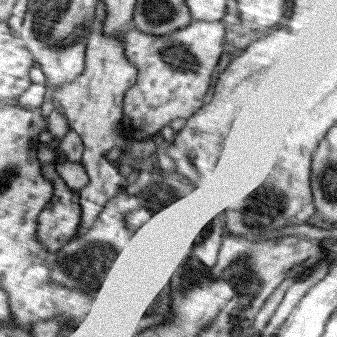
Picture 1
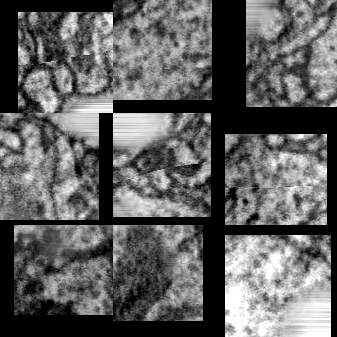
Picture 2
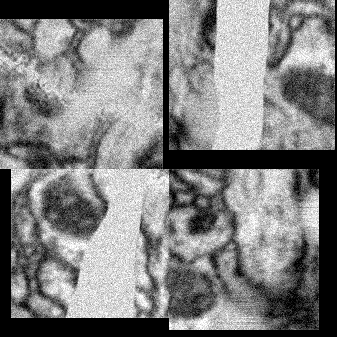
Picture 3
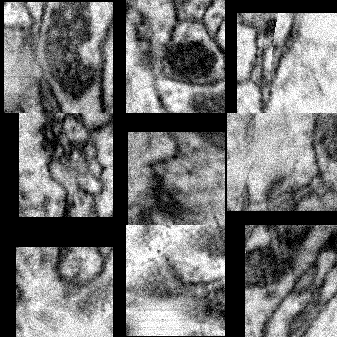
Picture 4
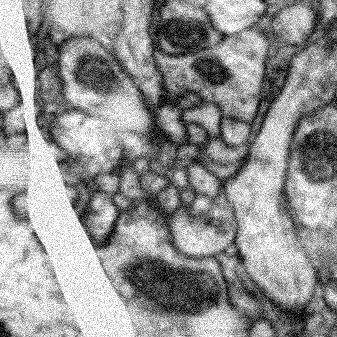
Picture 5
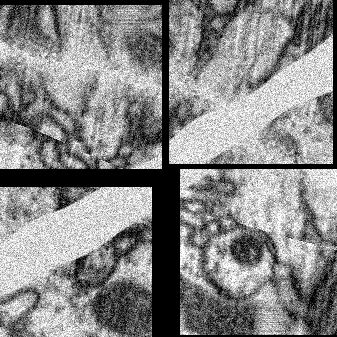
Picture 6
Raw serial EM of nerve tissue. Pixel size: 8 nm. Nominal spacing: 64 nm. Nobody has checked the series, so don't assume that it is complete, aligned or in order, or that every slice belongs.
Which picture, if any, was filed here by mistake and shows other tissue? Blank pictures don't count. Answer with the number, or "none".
2

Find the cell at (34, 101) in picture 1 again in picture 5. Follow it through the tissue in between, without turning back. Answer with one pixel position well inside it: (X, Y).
(7, 98)

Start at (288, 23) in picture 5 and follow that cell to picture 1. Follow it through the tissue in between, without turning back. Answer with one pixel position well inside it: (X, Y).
(263, 7)

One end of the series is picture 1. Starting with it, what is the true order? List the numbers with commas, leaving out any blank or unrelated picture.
1, 4, 6, 3, 5

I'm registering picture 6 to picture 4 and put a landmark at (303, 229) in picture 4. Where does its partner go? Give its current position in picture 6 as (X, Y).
(318, 284)

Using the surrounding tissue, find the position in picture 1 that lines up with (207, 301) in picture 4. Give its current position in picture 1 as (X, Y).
(214, 332)

